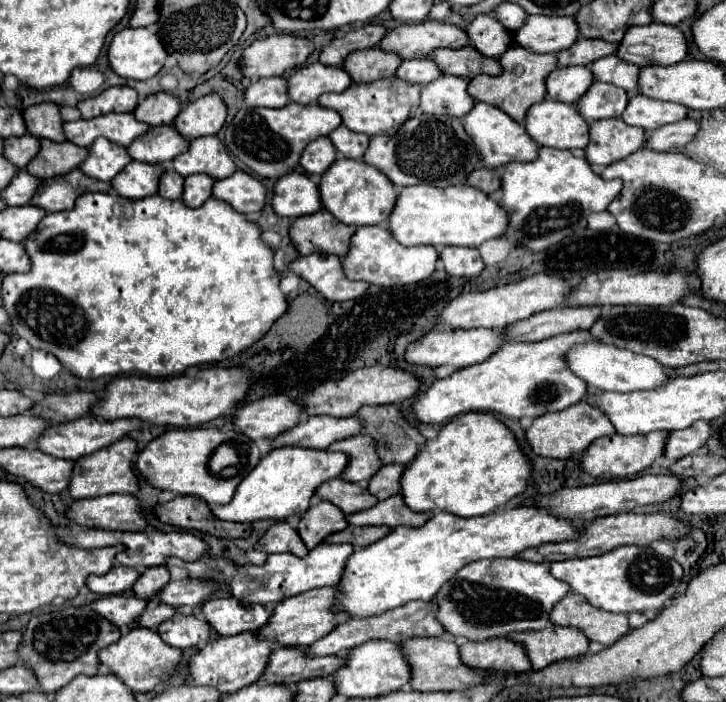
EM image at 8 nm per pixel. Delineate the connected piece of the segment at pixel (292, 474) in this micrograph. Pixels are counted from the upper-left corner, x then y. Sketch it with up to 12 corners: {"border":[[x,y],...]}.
{"border":[[276,447],[242,479],[224,521],[282,521],[348,467],[346,453]]}

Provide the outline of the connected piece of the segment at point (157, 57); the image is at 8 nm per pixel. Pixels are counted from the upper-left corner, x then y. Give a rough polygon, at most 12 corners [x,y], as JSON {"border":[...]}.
{"border":[[122,29],[108,61],[116,75],[144,81],[166,53],[150,29]]}

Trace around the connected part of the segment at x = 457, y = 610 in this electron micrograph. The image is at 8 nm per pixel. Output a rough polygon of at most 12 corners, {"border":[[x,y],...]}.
{"border":[[480,559],[436,595],[448,633],[544,629],[570,585],[546,563]]}

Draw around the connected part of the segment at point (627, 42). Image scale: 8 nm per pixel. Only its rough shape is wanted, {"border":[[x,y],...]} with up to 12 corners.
{"border":[[670,25],[630,27],[616,51],[634,65],[674,65],[684,35]]}

